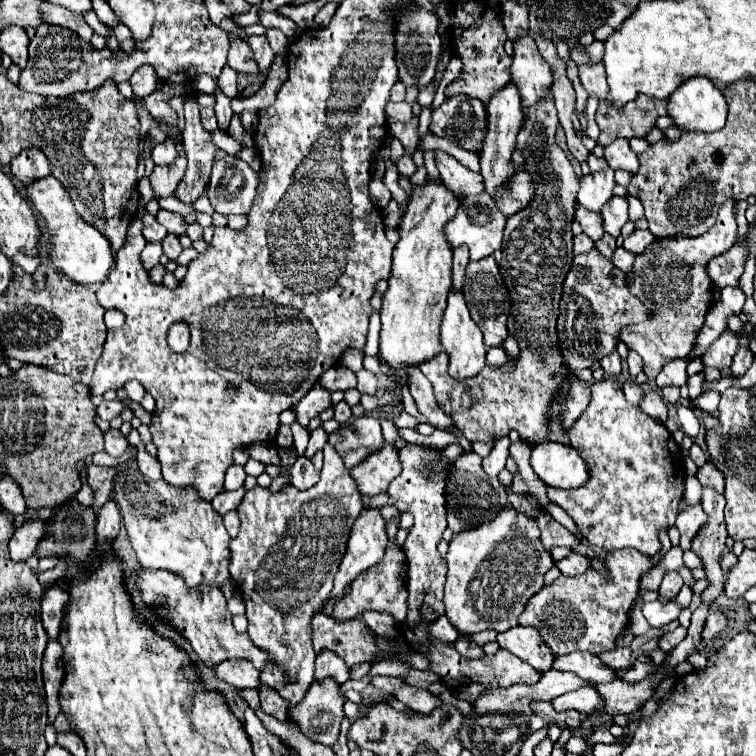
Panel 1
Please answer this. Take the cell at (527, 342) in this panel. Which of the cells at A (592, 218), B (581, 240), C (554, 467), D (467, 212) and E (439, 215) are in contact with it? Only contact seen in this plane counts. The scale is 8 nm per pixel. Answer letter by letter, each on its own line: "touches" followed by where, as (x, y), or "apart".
A: touches (574, 211)
B: touches (572, 246)
C: touches (540, 441)
D: touches (502, 236)
E: touches (429, 358)

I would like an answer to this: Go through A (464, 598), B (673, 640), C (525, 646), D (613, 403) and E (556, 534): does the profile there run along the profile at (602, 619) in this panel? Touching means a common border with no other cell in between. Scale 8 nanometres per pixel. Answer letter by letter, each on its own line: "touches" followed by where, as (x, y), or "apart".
A: touches (526, 603)
B: apart
C: touches (540, 636)
D: touches (631, 548)
E: apart

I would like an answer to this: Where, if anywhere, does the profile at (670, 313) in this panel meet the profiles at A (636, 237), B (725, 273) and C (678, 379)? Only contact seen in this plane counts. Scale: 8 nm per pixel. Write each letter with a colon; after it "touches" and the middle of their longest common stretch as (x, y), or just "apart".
A: touches (646, 247)
B: touches (716, 257)
C: touches (668, 363)

